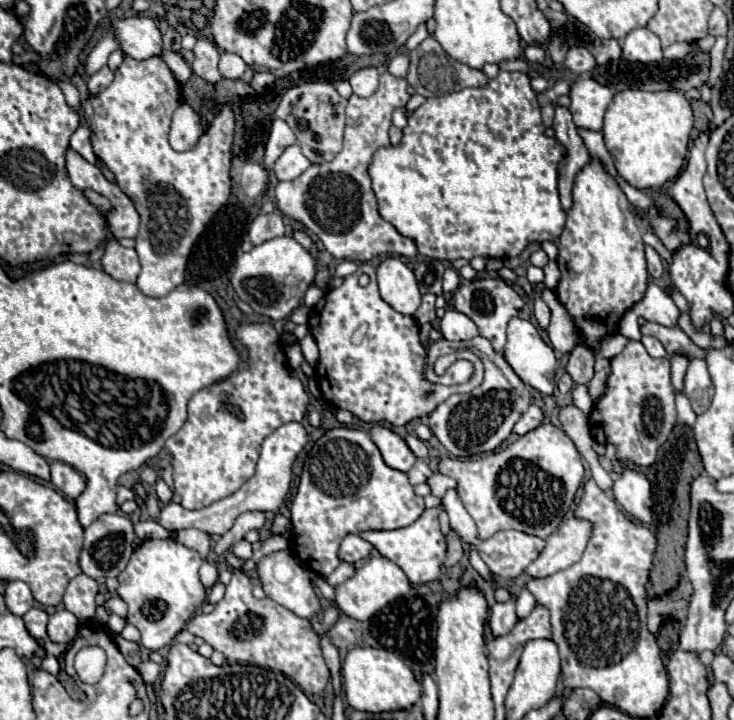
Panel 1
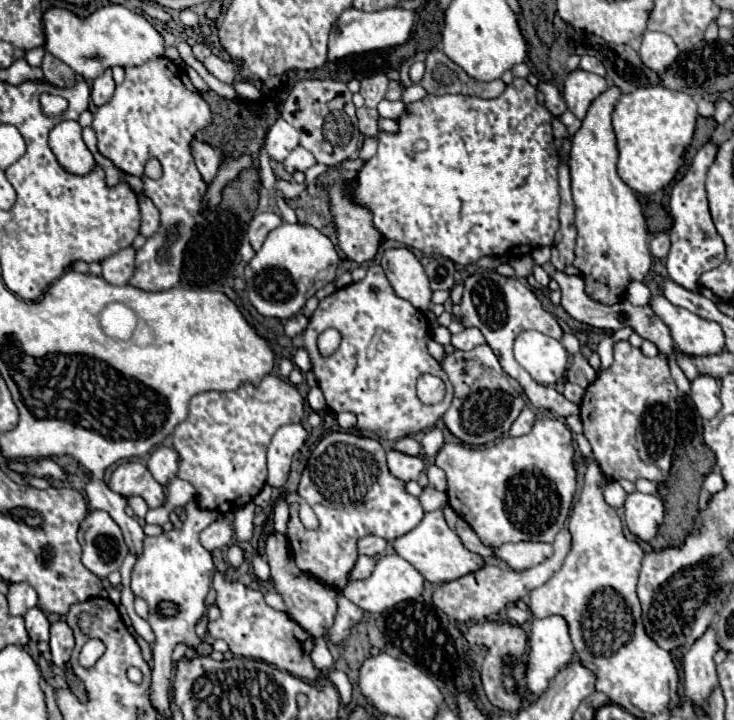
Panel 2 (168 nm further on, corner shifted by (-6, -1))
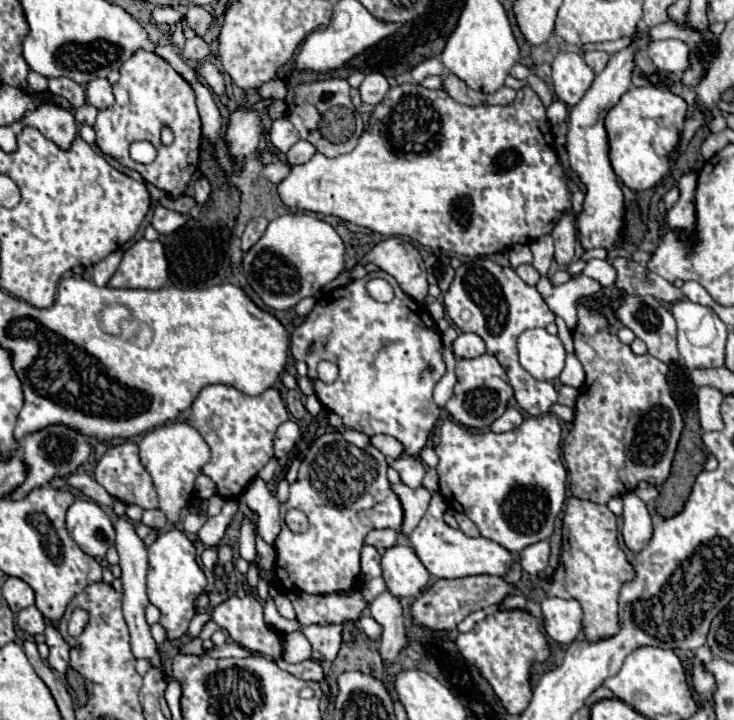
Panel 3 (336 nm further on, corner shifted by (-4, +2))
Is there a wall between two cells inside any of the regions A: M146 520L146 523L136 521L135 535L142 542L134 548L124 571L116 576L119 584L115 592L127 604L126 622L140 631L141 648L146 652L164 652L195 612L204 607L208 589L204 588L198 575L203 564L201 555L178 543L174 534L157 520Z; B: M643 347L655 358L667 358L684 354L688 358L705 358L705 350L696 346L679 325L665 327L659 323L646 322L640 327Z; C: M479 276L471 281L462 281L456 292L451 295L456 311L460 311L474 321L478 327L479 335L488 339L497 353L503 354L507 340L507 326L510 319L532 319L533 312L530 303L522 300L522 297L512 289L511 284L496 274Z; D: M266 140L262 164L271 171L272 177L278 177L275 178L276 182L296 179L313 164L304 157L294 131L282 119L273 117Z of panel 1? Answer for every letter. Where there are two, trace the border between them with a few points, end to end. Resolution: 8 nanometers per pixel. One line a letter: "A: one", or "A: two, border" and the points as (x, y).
A: two, border (173, 536), (147, 538), (142, 542)
B: two, border (642, 336), (652, 335), (665, 349), (668, 356)
C: one
D: two, border (296, 144), (288, 146), (279, 155), (273, 163), (271, 171)

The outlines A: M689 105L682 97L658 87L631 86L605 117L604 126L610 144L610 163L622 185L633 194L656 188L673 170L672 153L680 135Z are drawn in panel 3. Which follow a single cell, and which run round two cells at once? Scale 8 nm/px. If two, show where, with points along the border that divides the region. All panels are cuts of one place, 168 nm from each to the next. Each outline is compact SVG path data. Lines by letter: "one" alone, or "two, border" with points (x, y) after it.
A: one

